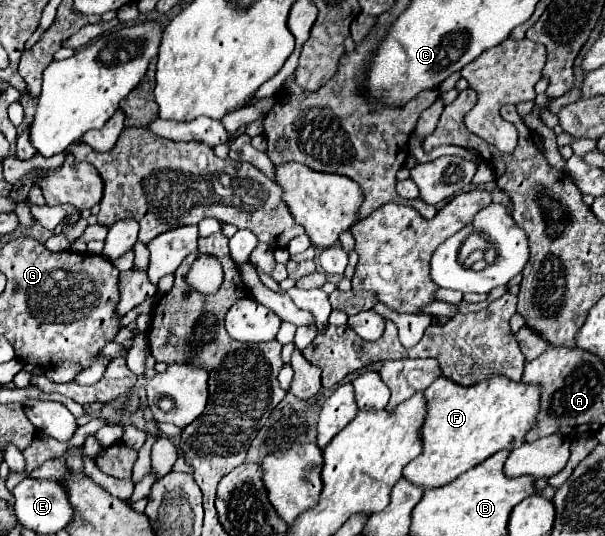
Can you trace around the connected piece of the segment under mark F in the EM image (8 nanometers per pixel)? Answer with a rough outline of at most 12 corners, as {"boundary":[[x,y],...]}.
{"boundary":[[502,376],[424,390],[422,452],[402,476],[440,488],[534,424],[538,388]]}

